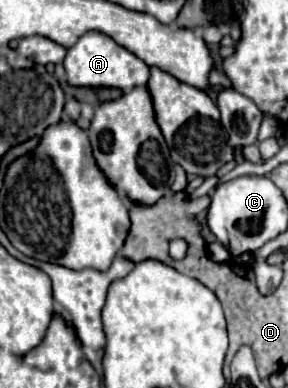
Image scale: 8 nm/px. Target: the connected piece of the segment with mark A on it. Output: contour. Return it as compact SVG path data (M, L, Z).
M98 31L84 33L78 43L68 49L64 69L66 81L76 87L118 87L122 91L128 91L132 87L146 85L150 79L150 67L140 57L118 45L112 37Z

